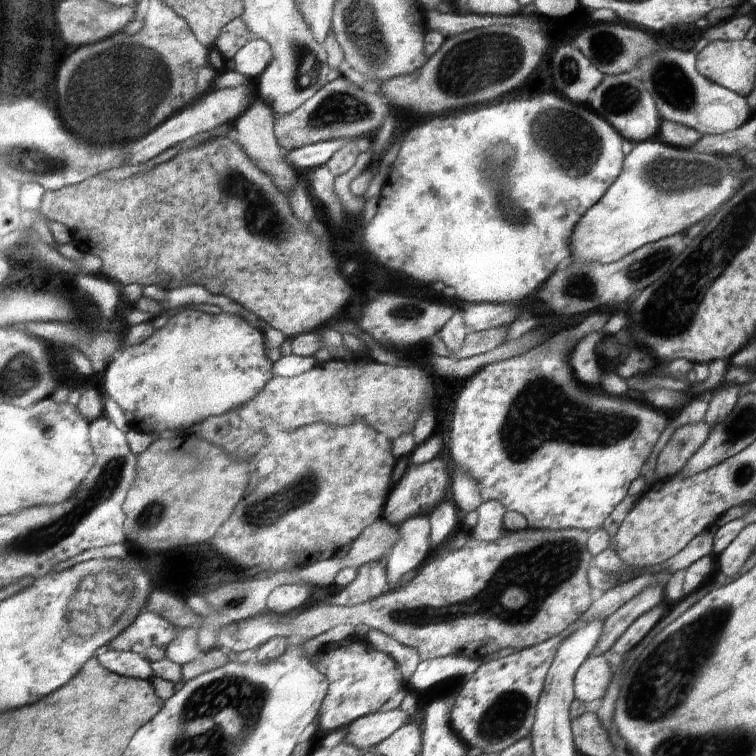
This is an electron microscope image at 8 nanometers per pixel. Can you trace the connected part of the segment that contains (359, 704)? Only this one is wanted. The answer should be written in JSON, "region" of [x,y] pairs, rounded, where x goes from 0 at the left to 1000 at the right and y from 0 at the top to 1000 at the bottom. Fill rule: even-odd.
{"region":[[[460,843],[442,853],[430,853],[415,872],[418,884],[434,898],[434,915],[423,937],[423,970],[462,962],[471,951],[499,943],[505,931],[529,910],[532,892],[524,876],[508,862],[487,854],[481,843]]]}

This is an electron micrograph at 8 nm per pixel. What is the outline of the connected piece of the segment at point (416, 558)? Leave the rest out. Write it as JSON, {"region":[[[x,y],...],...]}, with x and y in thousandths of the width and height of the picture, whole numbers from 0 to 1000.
{"region":[[[569,680],[545,683],[526,694],[529,712],[519,722],[511,746],[513,772],[529,775],[532,762],[541,754],[554,751],[571,728]]]}

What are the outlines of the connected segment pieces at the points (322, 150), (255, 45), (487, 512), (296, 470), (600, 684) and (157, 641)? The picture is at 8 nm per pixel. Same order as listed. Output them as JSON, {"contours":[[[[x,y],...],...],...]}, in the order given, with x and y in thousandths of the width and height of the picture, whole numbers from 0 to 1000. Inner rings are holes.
{"contours":[[[[447,183],[447,185],[433,185],[431,188],[419,188],[410,193],[398,193],[386,197],[376,204],[376,217],[381,217],[384,222],[392,225],[413,225],[414,222],[429,220],[435,209],[455,190],[471,185],[458,185],[458,183]]],[[[333,50],[315,66],[308,77],[310,94],[323,98],[332,107],[340,107],[357,87],[362,69],[352,53]]],[[[647,661],[646,664],[638,664],[630,673],[630,677],[632,677],[631,692],[620,702],[623,710],[644,718],[652,718],[659,712],[664,712],[669,705],[665,693],[665,683],[669,676],[661,663]]],[[[474,556],[471,561],[463,561],[463,563],[434,563],[429,558],[415,558],[410,563],[399,563],[399,566],[381,571],[366,593],[347,595],[328,607],[335,616],[335,622],[329,626],[333,627],[333,646],[328,646],[328,651],[325,651],[328,656],[323,653],[323,661],[316,661],[317,672],[312,672],[312,677],[307,677],[307,688],[300,688],[296,698],[291,698],[291,704],[286,704],[286,709],[278,714],[279,720],[302,741],[310,741],[327,753],[345,751],[344,757],[356,757],[356,762],[374,754],[386,755],[389,754],[386,749],[394,749],[399,743],[410,747],[410,743],[423,743],[438,738],[438,735],[444,737],[447,725],[466,720],[474,709],[480,706],[481,701],[497,690],[500,683],[507,683],[508,664],[511,664],[511,656],[516,648],[516,630],[519,630],[519,619],[524,614],[519,598],[513,598],[513,595],[519,595],[519,585],[511,579],[511,575],[497,571],[481,556]]],[[[779,868],[772,873],[761,896],[761,923],[772,929],[796,926],[807,901],[810,886],[804,873],[796,868]]],[[[192,806],[175,828],[169,828],[156,844],[146,849],[148,857],[160,861],[192,865],[192,860],[201,854],[225,854],[237,836],[233,827],[217,817],[210,810]]]]}

